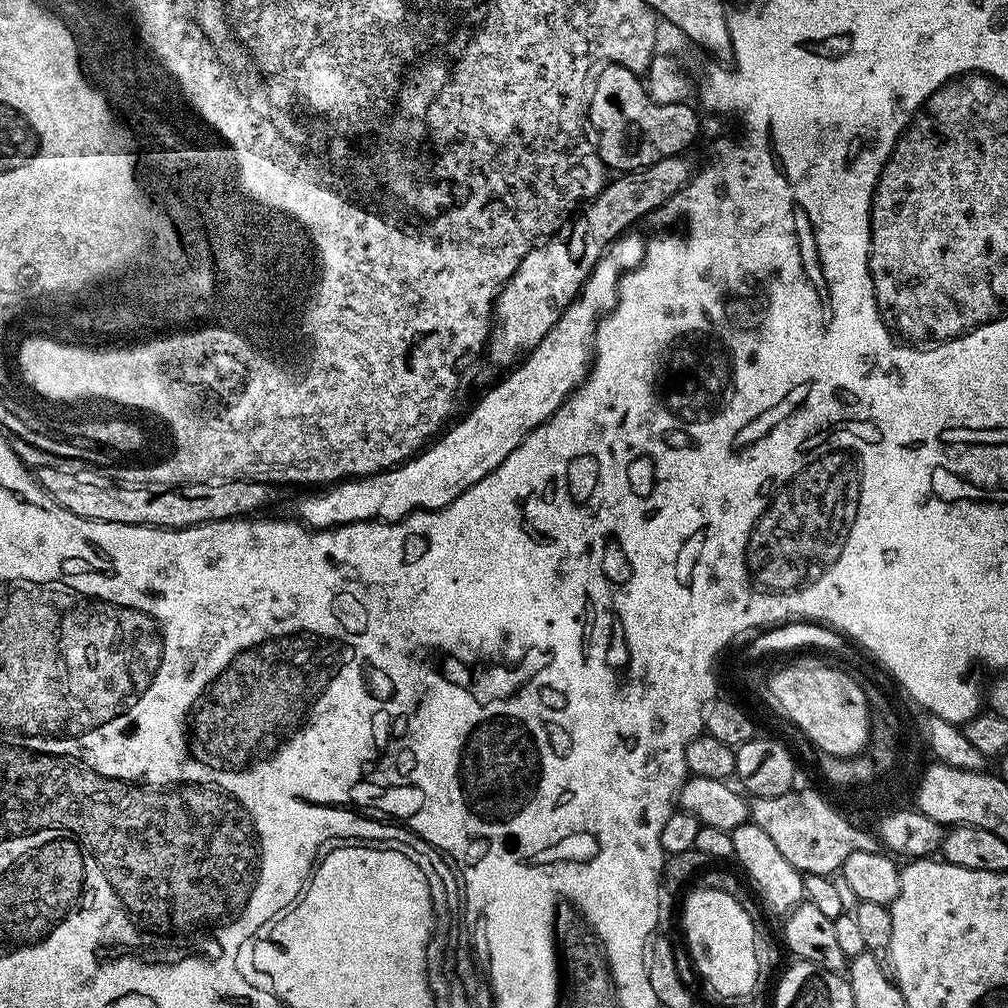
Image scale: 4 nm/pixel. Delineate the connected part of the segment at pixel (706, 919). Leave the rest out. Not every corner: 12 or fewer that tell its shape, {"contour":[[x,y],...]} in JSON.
{"contour":[[703,886],[682,900],[688,952],[718,995],[760,980],[757,921]]}

